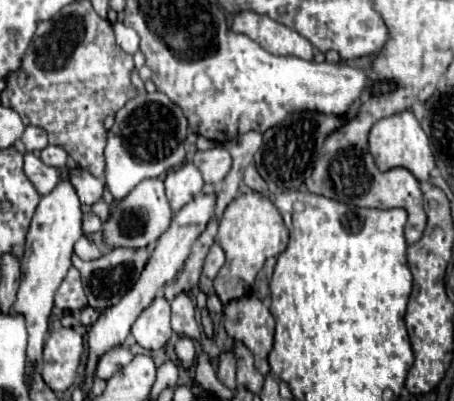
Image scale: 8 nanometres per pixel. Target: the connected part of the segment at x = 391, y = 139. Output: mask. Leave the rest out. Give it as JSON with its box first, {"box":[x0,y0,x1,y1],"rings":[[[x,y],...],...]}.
{"box":[368,110,434,182],"rings":[[[410,110],[392,114],[388,118],[378,120],[368,134],[368,150],[376,160],[376,166],[384,172],[396,166],[404,166],[408,168],[420,182],[426,182],[430,178],[430,172],[434,168],[434,156],[430,150],[430,142],[428,136],[424,134],[424,130],[420,128],[416,116]]]}

